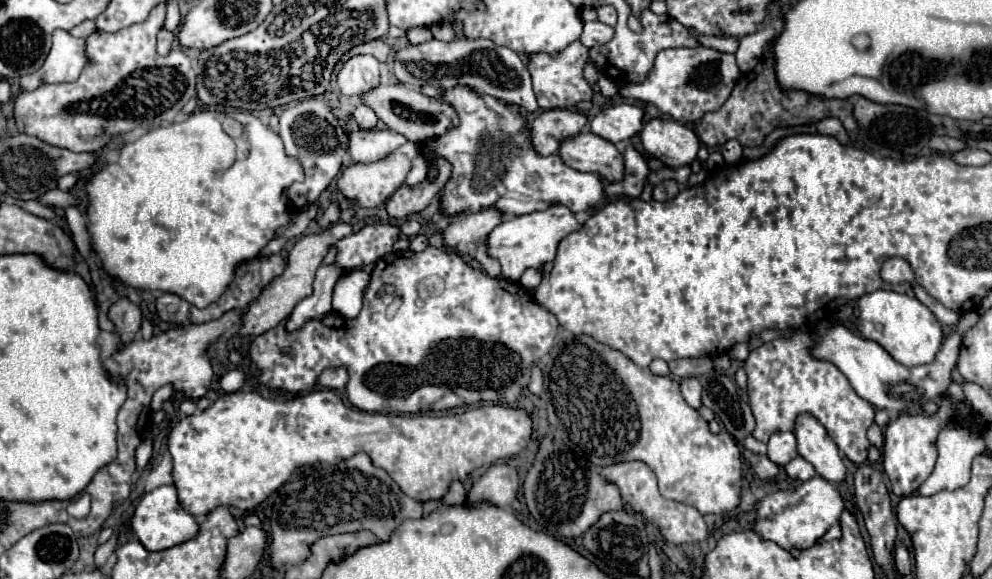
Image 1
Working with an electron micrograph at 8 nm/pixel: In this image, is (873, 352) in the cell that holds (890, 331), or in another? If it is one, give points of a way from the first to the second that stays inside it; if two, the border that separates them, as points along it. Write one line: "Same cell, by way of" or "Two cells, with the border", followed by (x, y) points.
Two cells, with the border (855, 330), (861, 337), (879, 343), (897, 363), (901, 363), (905, 367), (916, 367), (917, 365), (932, 363), (945, 338)

